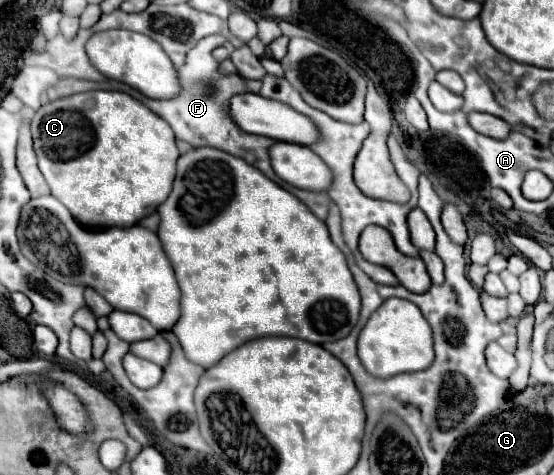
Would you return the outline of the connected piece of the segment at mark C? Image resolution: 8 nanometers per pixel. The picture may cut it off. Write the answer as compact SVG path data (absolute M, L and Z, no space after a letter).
M95 90L57 98L35 112L31 132L39 170L47 180L51 194L59 198L59 202L71 210L73 218L87 228L133 226L143 216L155 212L171 192L175 160L179 158L173 130L163 122L163 118L147 110L143 102L125 92Z

